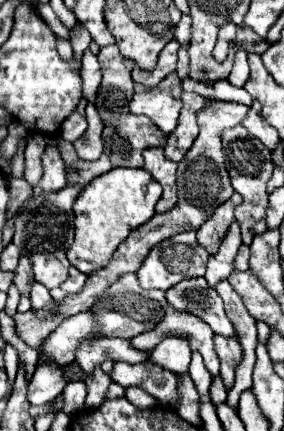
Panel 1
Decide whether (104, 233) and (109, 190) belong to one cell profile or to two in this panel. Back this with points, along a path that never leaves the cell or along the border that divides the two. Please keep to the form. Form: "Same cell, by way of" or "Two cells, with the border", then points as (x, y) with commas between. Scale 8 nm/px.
Same cell, by way of (109, 212)

